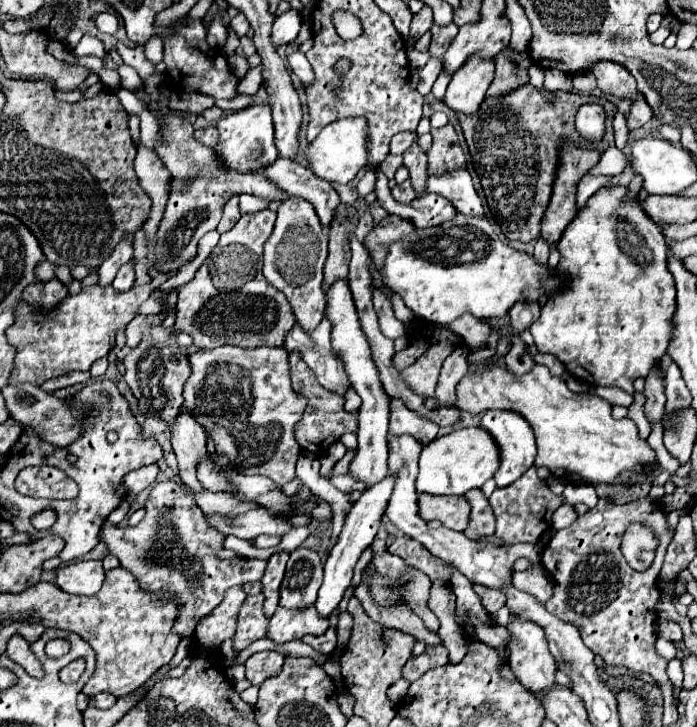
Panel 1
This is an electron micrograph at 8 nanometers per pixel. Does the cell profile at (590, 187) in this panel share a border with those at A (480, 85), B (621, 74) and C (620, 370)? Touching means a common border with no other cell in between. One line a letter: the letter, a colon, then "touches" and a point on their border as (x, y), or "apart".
A: apart
B: apart
C: touches (590, 196)

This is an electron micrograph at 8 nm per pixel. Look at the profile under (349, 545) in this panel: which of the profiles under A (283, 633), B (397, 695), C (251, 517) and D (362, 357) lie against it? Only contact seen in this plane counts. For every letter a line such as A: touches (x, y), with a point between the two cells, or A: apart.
A: touches (318, 614)
B: apart
C: apart
D: touches (378, 482)

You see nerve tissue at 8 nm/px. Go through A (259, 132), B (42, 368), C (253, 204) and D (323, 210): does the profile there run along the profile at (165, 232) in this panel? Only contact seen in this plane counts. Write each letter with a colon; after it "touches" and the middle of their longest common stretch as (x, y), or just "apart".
A: touches (228, 168)
B: touches (160, 272)
C: touches (255, 195)
D: touches (274, 183)

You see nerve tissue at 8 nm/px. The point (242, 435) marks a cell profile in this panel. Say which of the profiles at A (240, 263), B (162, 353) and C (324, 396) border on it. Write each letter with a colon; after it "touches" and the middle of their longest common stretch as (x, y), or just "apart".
A: touches (240, 347)
B: touches (186, 380)
C: touches (298, 395)

